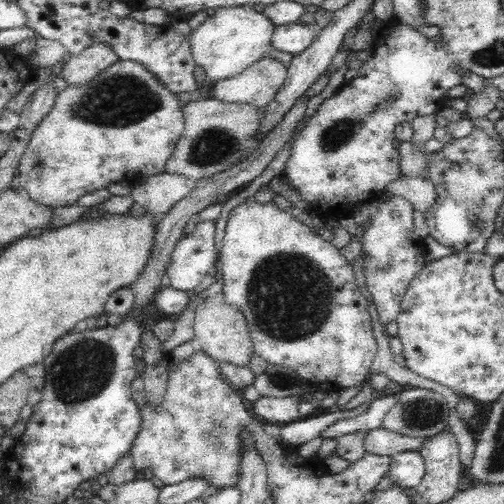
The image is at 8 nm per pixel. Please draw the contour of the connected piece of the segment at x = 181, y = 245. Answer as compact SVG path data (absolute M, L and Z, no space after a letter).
M200 222L186 237L178 240L167 264L167 286L174 290L192 291L210 272L217 258L215 222Z

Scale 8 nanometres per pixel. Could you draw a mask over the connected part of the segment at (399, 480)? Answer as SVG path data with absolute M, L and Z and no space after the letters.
M406 450L392 456L389 475L392 481L406 490L417 487L425 474L425 461L421 453Z

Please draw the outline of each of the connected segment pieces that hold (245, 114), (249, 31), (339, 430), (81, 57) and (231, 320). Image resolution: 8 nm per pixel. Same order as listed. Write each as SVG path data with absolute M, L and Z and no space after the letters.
M209 96L191 100L182 111L184 130L174 146L172 156L166 162L166 173L200 181L240 164L240 161L250 156L262 142L256 134L264 118L264 108L248 103L225 103Z
M252 5L215 9L191 32L193 59L202 66L209 83L232 78L258 62L270 50L274 29L274 23L262 11L252 9Z
M395 393L385 394L383 397L373 400L369 407L359 416L336 421L320 432L320 436L326 439L336 439L340 435L352 434L358 430L374 430L382 424L382 418L397 401Z
M94 44L80 54L67 58L61 77L67 80L67 86L82 86L116 61L116 53L109 44Z
M223 292L200 300L194 316L193 335L199 350L218 363L244 366L254 354L248 322L238 308L226 303Z

